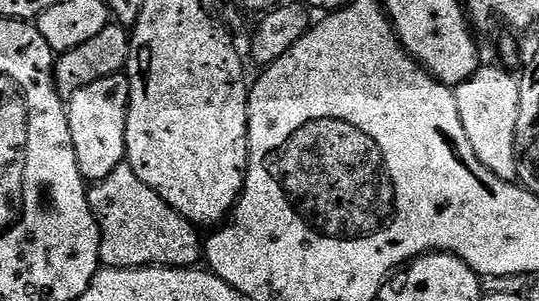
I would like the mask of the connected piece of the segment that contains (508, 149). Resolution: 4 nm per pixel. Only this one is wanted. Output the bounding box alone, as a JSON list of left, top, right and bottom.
[455,66,521,182]

